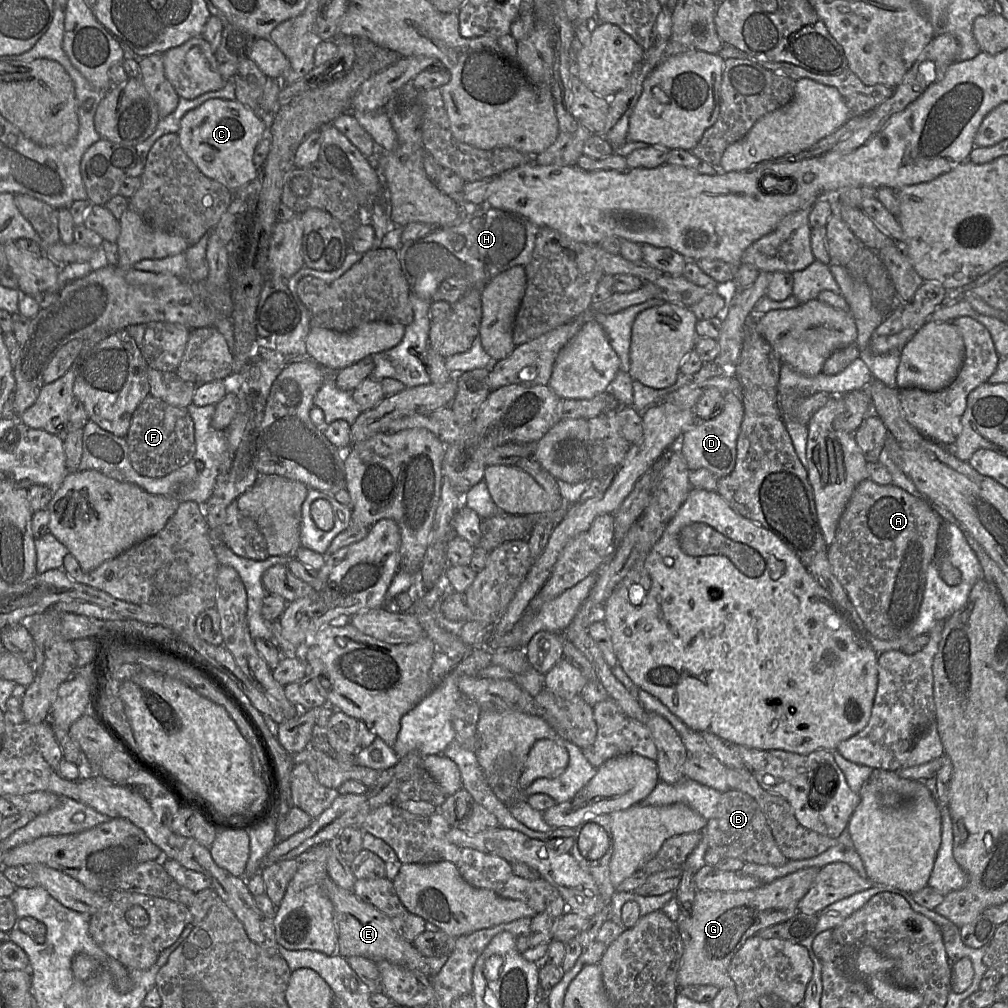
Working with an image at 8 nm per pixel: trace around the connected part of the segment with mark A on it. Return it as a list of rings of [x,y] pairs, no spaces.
[[[866,479],[861,481],[854,489],[839,520],[834,541],[827,549],[827,558],[834,575],[844,588],[849,600],[851,601],[858,613],[858,616],[864,626],[865,631],[869,635],[882,640],[899,639],[906,636],[910,629],[916,623],[925,588],[926,572],[929,565],[935,559],[937,559],[938,556],[940,528],[942,522],[942,518],[931,506],[931,503],[929,501],[927,501],[925,498],[912,496],[905,490],[892,484],[882,486],[874,483],[870,479]]]

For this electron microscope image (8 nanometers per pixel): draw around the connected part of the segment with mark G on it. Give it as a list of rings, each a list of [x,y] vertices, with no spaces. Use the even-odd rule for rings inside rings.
[[[817,867],[804,868],[751,890],[698,890],[690,913],[682,913],[680,910],[676,921],[684,944],[684,954],[677,975],[678,987],[735,987],[728,973],[734,954],[749,937],[760,930],[792,918],[799,911],[798,903],[810,889],[819,870]]]

